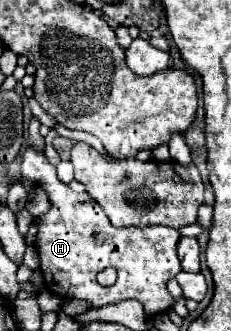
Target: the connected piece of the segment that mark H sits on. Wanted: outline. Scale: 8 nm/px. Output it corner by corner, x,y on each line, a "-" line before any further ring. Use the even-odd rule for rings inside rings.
27,147
23,155
21,173
25,179
43,187
51,199
51,209
37,221
39,233
35,241
41,261
39,269
45,277
45,287
51,293
63,299
85,299
91,307
137,299
143,303
147,315
165,313
173,305
167,281
181,271
177,257
177,243
181,235
177,229
161,225
149,229
117,229
109,225
101,205
97,205
89,193
75,193
69,185
59,181
55,167
33,147
-
105,267
115,267
119,273
113,287
101,287
95,279
95,275

